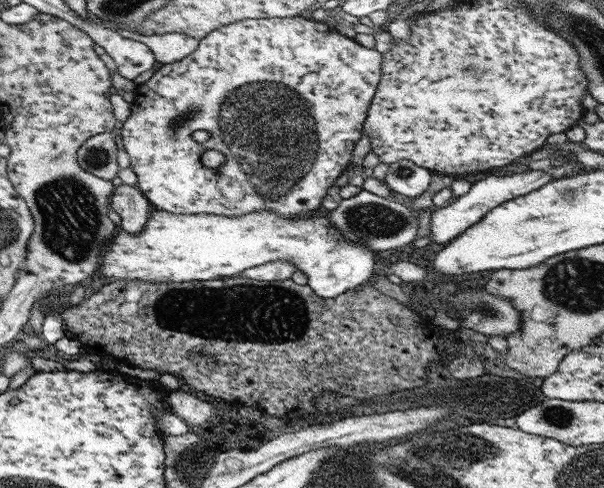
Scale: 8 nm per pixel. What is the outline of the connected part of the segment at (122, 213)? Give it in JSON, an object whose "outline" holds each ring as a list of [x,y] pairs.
{"outline":[[[127,184],[115,186],[110,202],[111,209],[120,217],[121,228],[127,230],[127,232],[131,232],[131,234],[137,234],[137,232],[145,226],[145,222],[147,222],[147,218],[149,218],[149,210],[153,207],[149,200],[145,198],[141,189],[137,186]]]}

